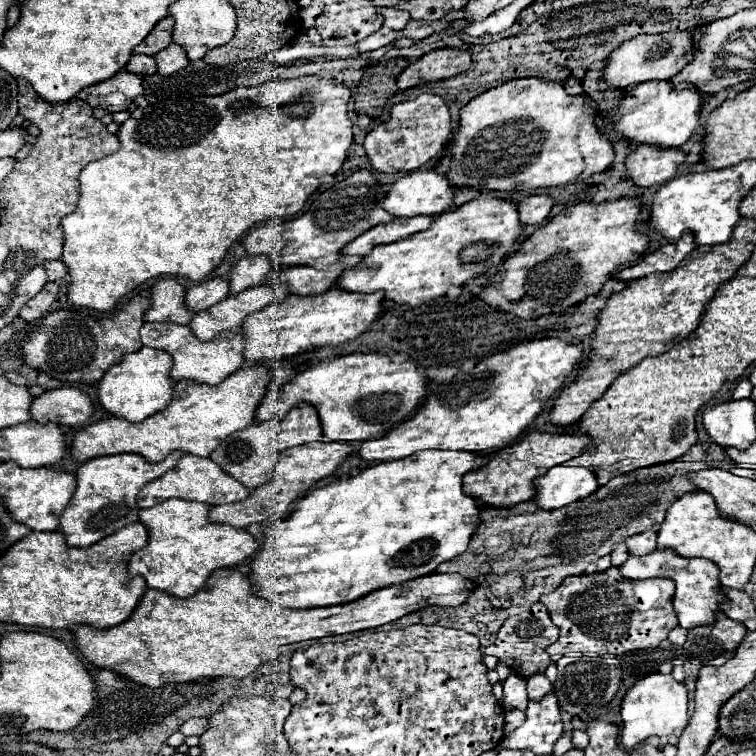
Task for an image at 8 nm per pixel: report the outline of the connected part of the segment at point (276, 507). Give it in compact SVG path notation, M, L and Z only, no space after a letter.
M311 442L311 444L289 448L287 452L279 454L273 480L255 488L251 496L243 502L213 506L209 512L209 520L219 524L239 526L239 528L247 528L249 524L255 524L255 522L279 520L293 506L293 502L303 496L303 492L307 492L315 482L323 480L333 470L337 470L337 466L341 466L351 454L353 454L353 446L347 442Z

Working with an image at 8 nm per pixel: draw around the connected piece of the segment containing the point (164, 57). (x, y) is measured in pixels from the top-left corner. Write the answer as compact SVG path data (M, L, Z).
M169 44L165 50L155 54L155 60L157 60L157 72L163 74L163 76L175 74L189 64L187 54L177 44Z

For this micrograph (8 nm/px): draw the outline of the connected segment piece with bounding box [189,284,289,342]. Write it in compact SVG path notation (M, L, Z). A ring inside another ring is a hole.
M287 284L283 286L253 286L247 288L235 296L227 296L225 300L217 302L215 306L199 312L191 322L189 328L193 328L193 334L199 340L211 340L219 332L225 330L239 330L245 322L245 318L253 312L259 312L261 308L275 304L287 296Z

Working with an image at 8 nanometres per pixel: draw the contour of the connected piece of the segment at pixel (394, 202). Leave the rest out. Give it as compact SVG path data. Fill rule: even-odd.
M415 170L401 176L387 198L383 208L391 216L417 216L417 214L443 214L455 200L453 188L445 174L435 170Z

